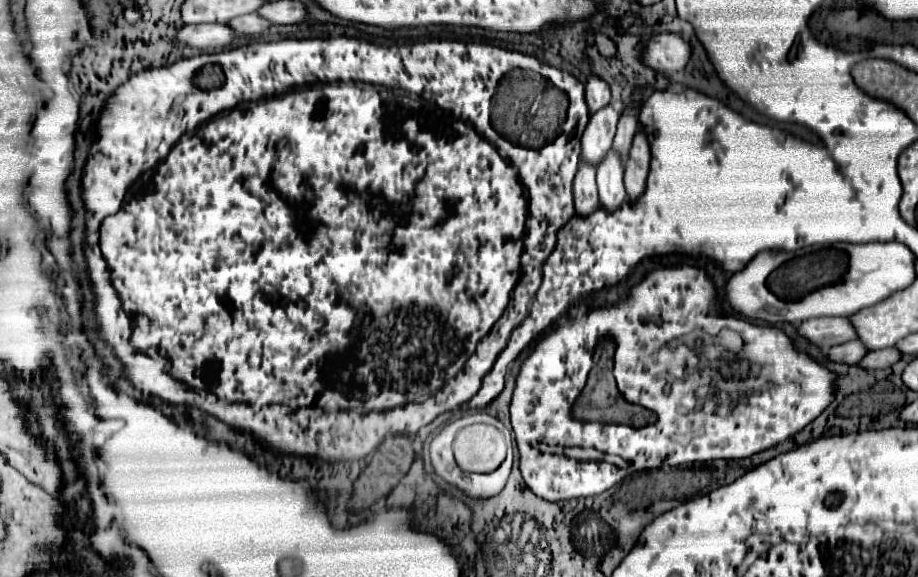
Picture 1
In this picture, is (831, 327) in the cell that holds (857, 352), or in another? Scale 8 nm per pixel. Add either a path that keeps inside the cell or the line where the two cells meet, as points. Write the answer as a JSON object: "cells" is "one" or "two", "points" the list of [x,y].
{"cells":"two","points":[[825,352],[828,351],[828,349],[831,349],[833,346],[846,344],[847,342],[856,339]]}

